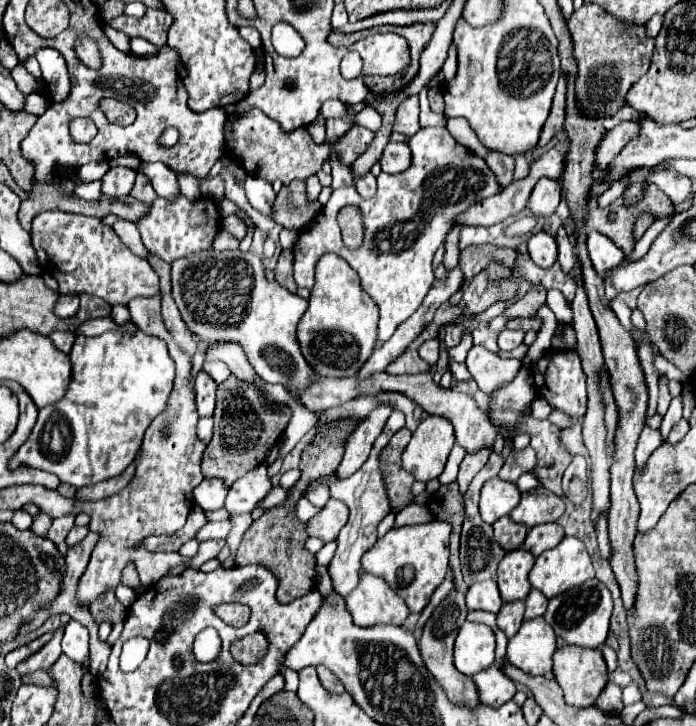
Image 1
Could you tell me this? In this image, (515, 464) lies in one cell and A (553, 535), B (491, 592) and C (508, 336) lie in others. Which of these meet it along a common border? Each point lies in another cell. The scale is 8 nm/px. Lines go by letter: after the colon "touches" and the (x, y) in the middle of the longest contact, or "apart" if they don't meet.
A: apart
B: apart
C: apart

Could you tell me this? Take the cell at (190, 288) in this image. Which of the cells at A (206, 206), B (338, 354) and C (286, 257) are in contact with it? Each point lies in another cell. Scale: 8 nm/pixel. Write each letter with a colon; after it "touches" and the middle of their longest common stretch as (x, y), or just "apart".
A: touches (190, 254)
B: touches (299, 343)
C: touches (285, 287)

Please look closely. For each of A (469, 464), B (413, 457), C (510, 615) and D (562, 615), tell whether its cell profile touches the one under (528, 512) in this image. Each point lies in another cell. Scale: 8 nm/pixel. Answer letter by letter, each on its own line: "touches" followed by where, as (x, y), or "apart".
A: apart
B: apart
C: apart
D: apart

